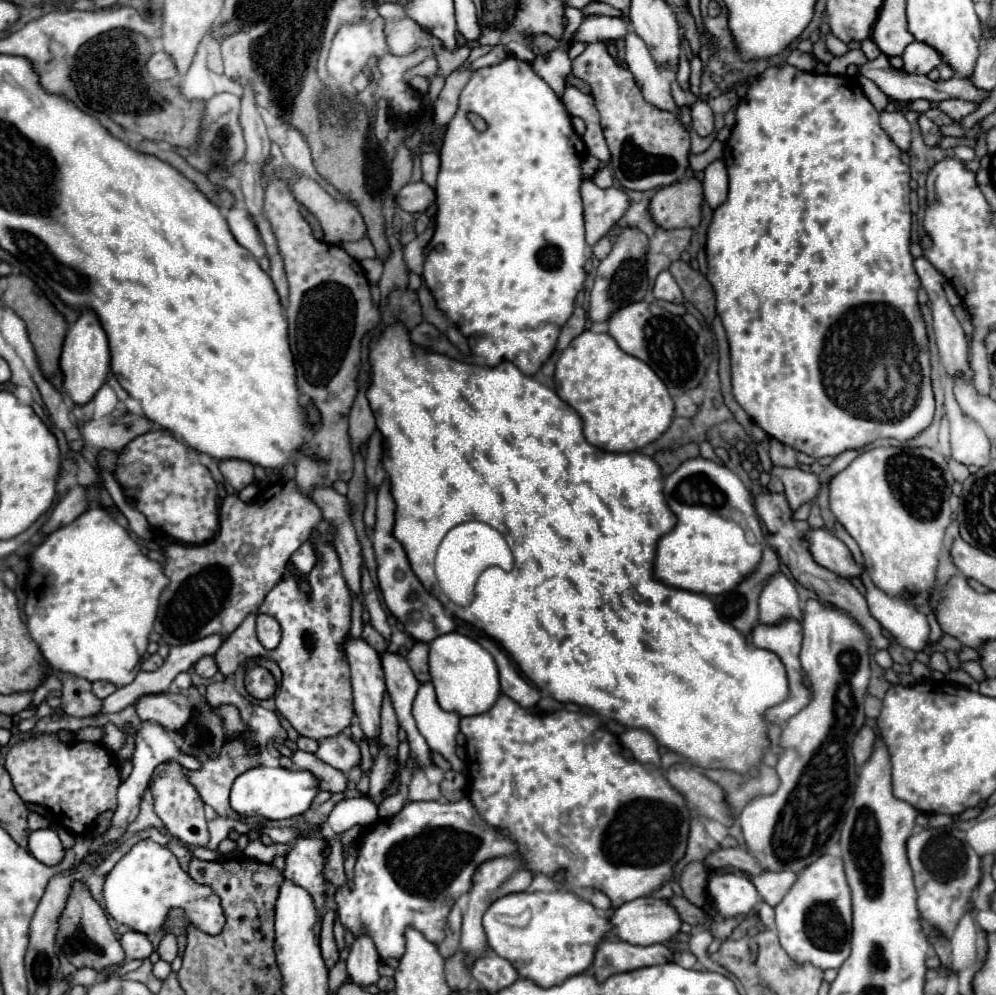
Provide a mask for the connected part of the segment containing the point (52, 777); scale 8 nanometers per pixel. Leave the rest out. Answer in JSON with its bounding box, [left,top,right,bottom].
[5,734,121,834]

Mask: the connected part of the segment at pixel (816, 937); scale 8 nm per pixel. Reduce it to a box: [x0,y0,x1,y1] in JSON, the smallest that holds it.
[775,856,851,970]

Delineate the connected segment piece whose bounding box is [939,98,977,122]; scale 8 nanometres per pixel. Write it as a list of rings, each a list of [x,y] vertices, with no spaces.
[[[943,100],[941,104],[939,104],[939,108],[943,110],[943,112],[947,112],[953,120],[963,120],[967,114],[971,114],[971,112],[975,112],[977,110],[977,104],[973,104],[973,102],[967,102],[967,100]]]

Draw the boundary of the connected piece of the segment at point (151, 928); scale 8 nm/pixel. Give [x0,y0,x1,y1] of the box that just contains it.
[103,840,225,936]

